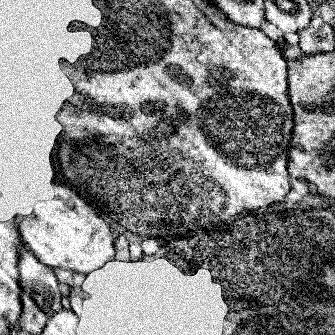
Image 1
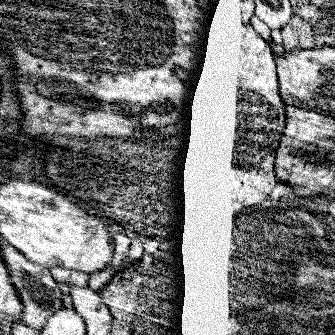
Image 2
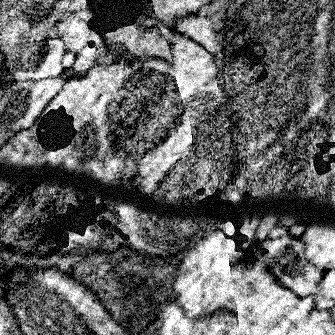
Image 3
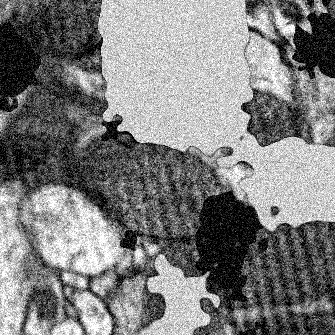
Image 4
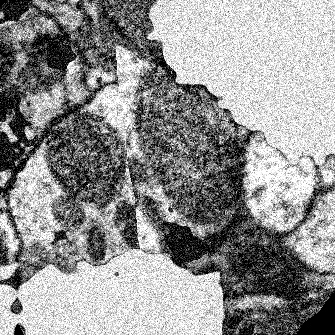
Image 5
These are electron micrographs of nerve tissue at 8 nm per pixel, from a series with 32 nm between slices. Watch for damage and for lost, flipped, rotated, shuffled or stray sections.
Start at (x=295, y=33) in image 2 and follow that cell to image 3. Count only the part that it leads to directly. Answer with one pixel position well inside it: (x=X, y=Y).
(x=76, y=33)

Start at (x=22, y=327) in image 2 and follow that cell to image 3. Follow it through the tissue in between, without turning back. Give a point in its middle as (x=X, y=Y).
(x=334, y=286)

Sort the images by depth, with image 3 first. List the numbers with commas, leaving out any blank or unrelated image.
3, 4, 5, 1, 2

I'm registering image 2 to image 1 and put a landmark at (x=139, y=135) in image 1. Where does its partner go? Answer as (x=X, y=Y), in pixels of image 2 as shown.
(x=151, y=136)

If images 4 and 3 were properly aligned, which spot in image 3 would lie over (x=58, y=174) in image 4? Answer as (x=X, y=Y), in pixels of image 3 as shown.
(x=166, y=278)

